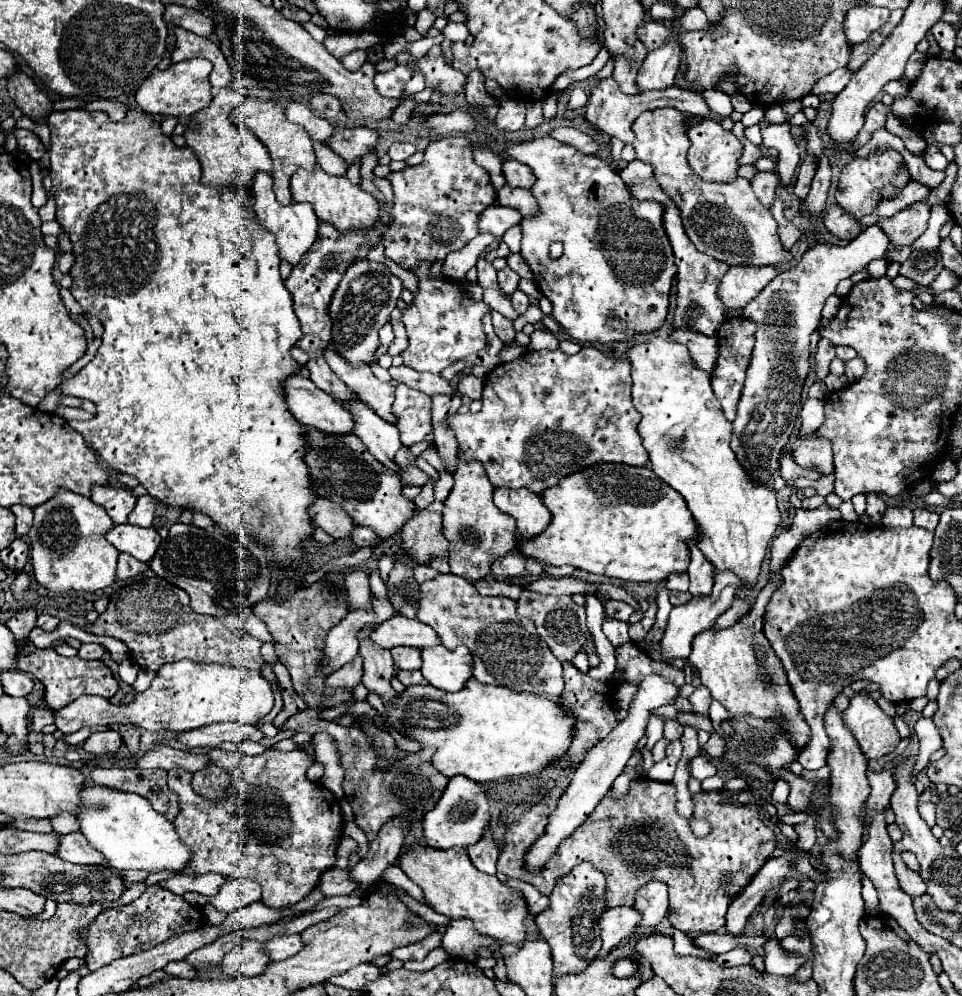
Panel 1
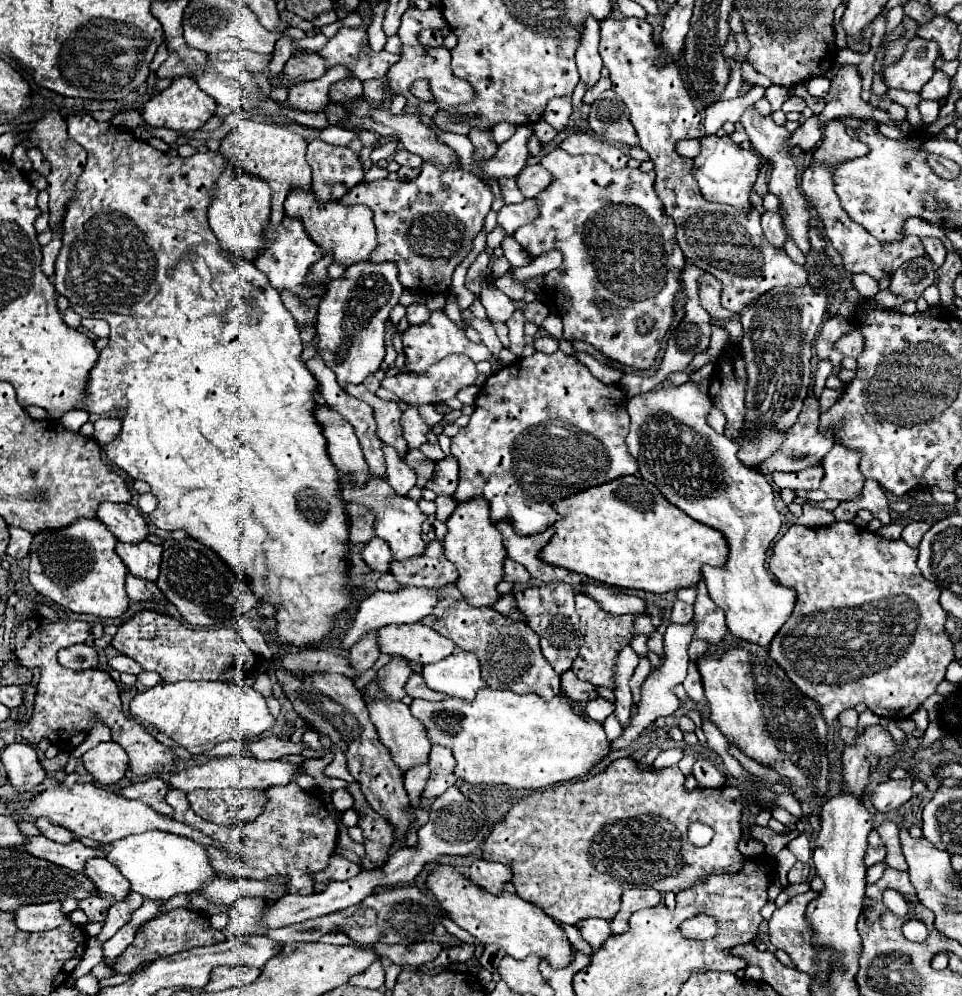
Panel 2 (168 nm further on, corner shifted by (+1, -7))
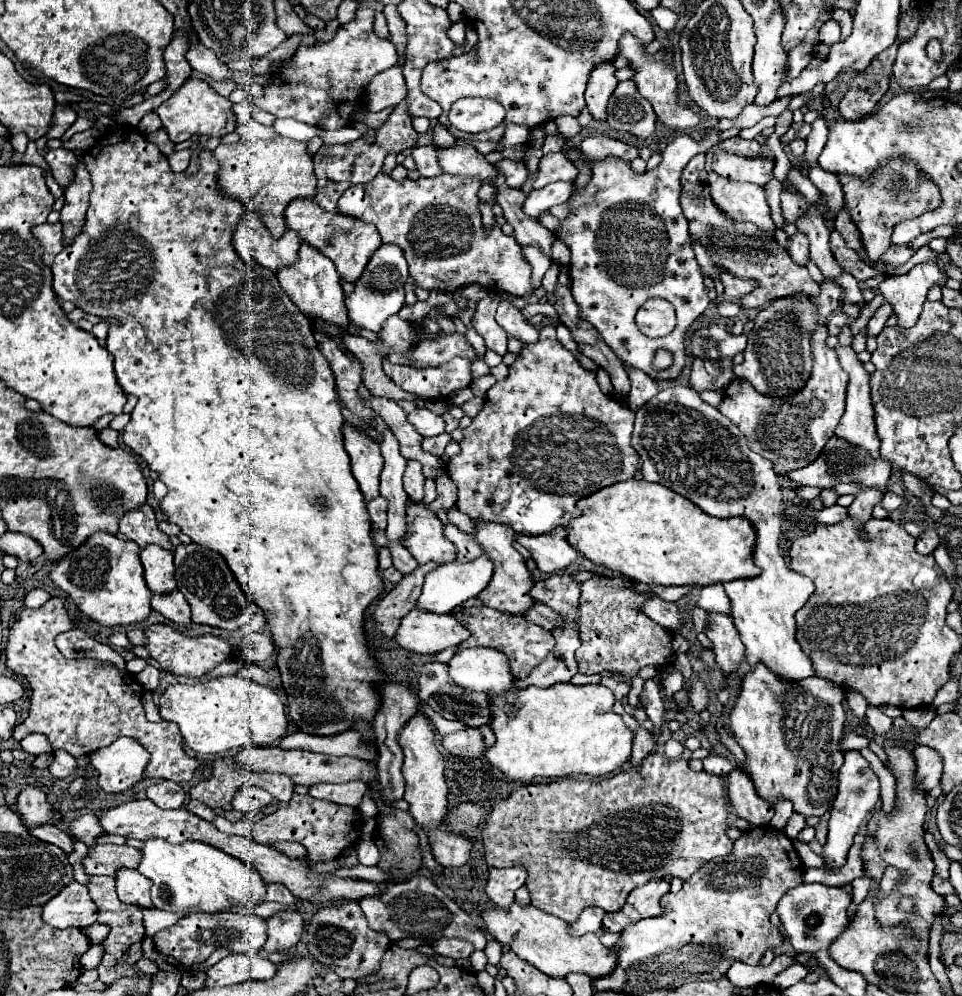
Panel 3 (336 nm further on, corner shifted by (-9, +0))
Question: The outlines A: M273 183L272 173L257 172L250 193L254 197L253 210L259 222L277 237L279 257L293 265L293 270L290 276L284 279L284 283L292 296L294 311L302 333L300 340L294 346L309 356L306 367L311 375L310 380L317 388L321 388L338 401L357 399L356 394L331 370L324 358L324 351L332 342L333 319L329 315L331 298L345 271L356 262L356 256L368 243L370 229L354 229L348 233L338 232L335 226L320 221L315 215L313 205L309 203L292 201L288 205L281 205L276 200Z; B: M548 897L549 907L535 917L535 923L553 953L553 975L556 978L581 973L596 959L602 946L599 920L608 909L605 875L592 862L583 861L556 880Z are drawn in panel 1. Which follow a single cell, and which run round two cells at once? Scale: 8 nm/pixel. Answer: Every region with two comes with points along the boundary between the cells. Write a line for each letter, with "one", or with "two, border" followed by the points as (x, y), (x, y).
A: two, border (320, 221), (317, 226), (316, 238), (310, 248), (293, 265)
B: one

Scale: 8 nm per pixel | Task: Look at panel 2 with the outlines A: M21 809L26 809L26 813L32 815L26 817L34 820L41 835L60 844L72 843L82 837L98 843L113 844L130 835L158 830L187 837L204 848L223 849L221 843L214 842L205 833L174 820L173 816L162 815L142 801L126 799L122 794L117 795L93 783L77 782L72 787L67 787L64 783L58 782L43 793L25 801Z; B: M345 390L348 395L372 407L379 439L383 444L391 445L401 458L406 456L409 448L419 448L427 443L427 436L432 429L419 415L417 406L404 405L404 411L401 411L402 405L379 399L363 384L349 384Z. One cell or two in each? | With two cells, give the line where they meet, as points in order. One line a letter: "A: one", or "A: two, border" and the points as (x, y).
A: two, border (33, 819), (44, 817), (68, 829), (76, 838)
B: two, border (401, 411), (398, 422), (401, 427), (402, 436), (409, 447)

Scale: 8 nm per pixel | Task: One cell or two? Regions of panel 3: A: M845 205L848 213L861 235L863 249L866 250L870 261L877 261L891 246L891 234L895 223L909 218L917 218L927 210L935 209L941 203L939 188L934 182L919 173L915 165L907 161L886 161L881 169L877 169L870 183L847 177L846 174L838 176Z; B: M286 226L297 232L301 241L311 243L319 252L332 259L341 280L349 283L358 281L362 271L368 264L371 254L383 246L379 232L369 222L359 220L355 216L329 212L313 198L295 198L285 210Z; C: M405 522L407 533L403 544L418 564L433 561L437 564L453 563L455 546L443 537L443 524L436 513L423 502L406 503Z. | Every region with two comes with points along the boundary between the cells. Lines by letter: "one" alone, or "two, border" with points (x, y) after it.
A: one
B: one
C: one

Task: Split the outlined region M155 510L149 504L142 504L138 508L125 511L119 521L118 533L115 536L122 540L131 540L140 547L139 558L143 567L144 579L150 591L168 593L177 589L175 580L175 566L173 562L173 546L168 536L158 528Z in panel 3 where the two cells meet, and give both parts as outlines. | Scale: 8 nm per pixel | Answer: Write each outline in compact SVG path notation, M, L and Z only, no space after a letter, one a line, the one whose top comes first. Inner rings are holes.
M149 504L125 511L119 521L118 533L115 536L122 540L131 540L141 548L147 544L158 544L162 548L173 549L168 536L158 528L155 510Z
M147 544L140 549L139 558L150 591L160 594L177 589L173 549L162 548L158 544Z

